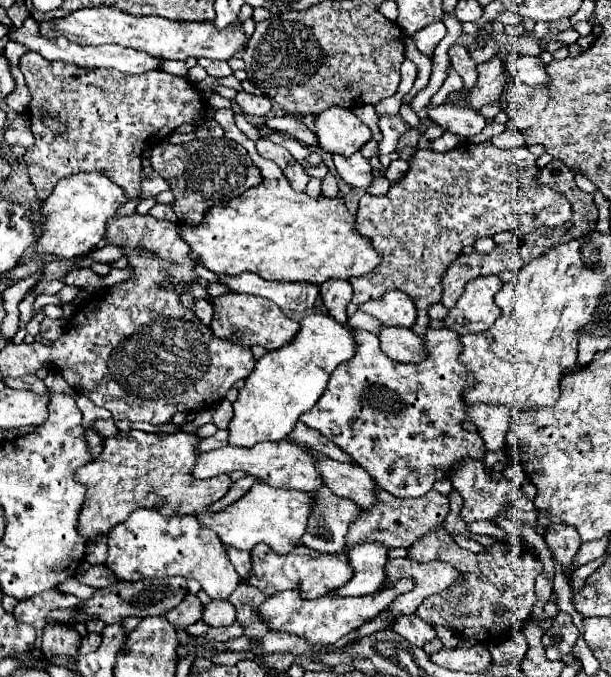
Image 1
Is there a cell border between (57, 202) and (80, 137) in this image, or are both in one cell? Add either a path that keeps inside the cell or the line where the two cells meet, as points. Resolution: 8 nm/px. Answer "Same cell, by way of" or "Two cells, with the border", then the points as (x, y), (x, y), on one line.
Two cells, with the border (44, 201), (53, 193), (55, 186), (63, 178), (84, 171), (99, 171), (121, 187)

